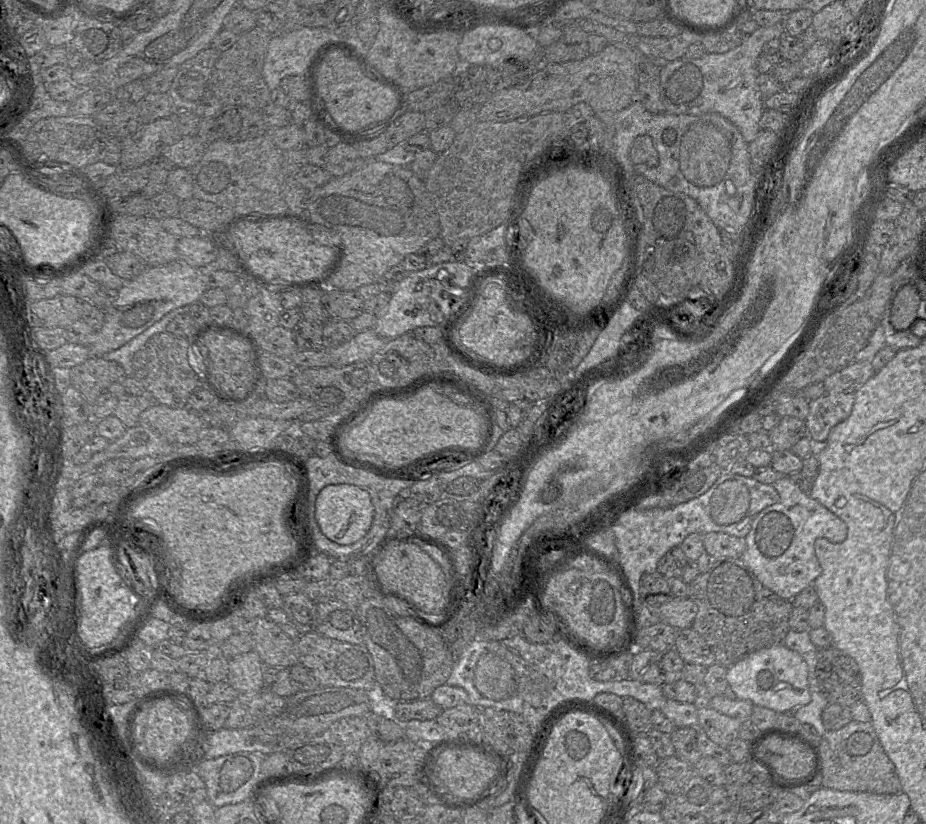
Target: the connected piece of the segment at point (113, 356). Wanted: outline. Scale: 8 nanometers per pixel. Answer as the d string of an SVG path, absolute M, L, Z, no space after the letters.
M179 308L170 312L152 327L132 339L121 348L103 355L102 357L107 361L115 362L120 365L123 368L126 377L134 377L134 370L132 366L132 359L134 355L139 350L144 348L150 338L157 334L164 333L166 331L167 325L174 318L183 313L187 313L187 308Z

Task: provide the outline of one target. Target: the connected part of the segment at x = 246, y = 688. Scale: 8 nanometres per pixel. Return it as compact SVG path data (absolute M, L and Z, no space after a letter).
M254 651L228 661L226 681L238 694L252 694L264 689L263 663Z

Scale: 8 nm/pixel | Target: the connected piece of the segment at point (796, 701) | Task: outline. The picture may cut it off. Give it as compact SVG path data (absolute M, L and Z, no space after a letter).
M784 643L760 649L737 661L727 668L726 680L737 699L777 713L794 712L811 701L807 663Z

